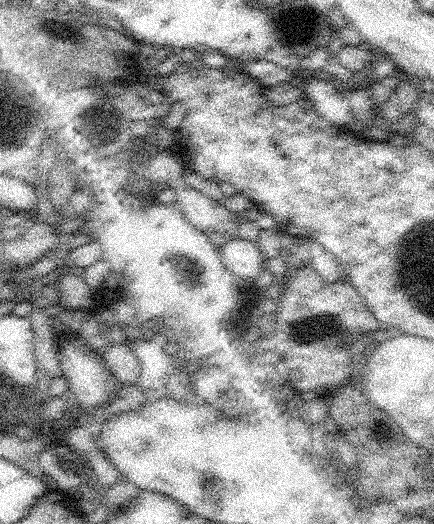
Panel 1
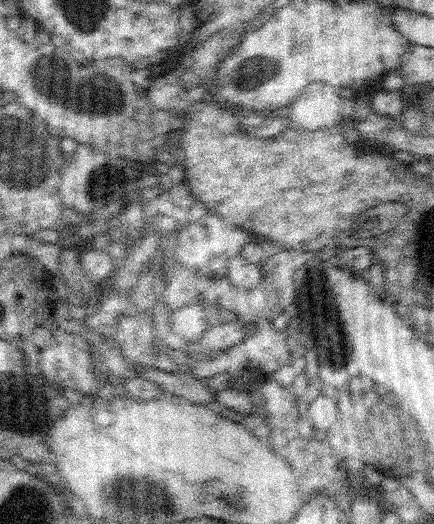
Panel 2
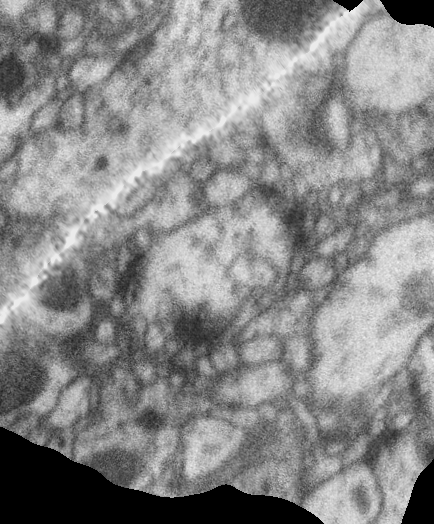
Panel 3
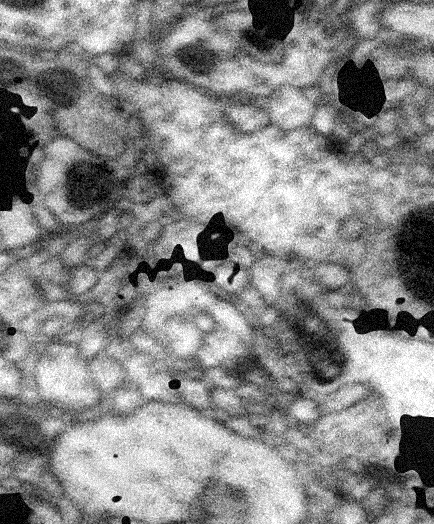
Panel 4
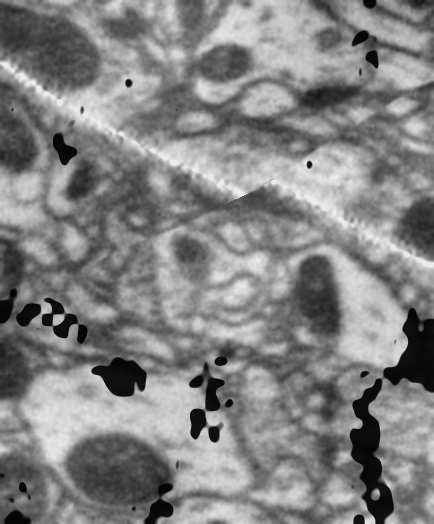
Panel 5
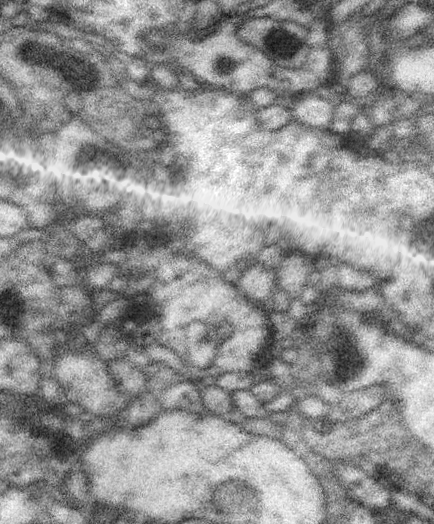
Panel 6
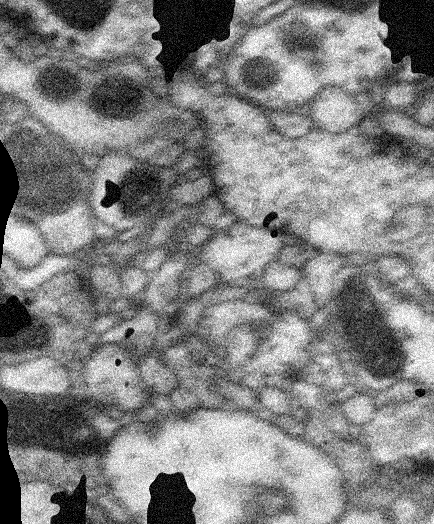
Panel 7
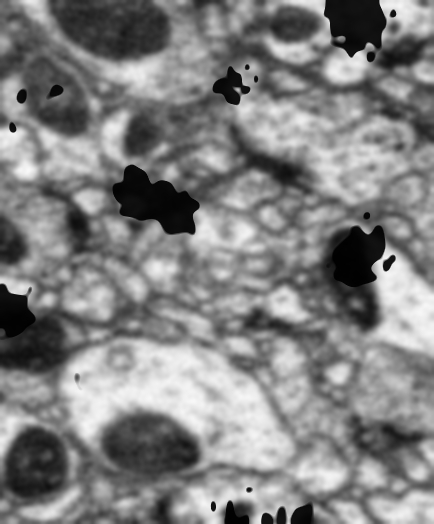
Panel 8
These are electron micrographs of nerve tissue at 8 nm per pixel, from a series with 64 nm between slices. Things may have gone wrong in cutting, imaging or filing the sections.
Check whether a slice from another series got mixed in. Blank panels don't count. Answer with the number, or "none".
none

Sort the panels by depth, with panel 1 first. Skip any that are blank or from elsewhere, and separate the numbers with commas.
1, 3, 6, 4, 7, 2, 8, 5

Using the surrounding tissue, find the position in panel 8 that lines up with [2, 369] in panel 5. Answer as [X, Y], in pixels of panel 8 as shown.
[39, 339]

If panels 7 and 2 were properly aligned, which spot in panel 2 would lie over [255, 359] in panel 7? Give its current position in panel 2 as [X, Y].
[223, 362]

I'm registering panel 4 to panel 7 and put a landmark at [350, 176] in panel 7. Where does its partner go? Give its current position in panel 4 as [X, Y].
[299, 174]

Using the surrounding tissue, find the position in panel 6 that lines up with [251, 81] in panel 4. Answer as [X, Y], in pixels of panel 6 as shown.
[271, 83]

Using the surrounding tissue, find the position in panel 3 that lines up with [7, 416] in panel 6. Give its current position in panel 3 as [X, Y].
[243, 467]

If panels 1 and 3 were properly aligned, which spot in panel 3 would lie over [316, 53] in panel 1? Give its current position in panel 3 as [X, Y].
[46, 63]

